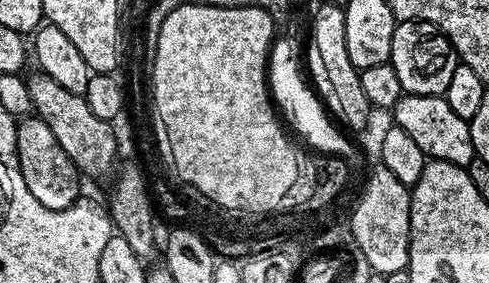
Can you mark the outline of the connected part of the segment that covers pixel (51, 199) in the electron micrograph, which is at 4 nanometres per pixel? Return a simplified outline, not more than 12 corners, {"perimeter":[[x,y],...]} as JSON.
{"perimeter":[[23,117],[24,184],[44,208],[78,201],[78,169],[45,120]]}

